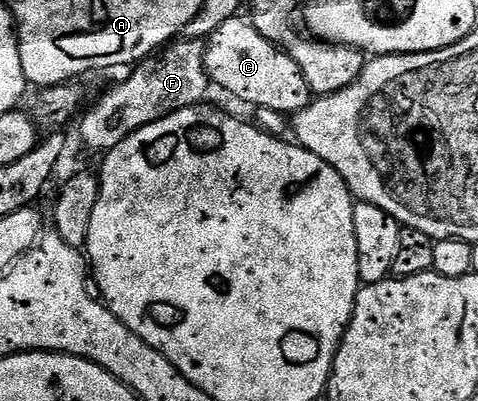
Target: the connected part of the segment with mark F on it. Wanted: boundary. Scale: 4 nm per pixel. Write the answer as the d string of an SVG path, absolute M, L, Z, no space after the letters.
M201 39L175 41L156 57L145 58L130 73L126 80L121 79L105 91L95 108L89 107L81 117L83 120L78 129L89 151L113 150L138 128L157 122L176 110L203 103L207 99L208 88L212 86L205 68L205 43Z

